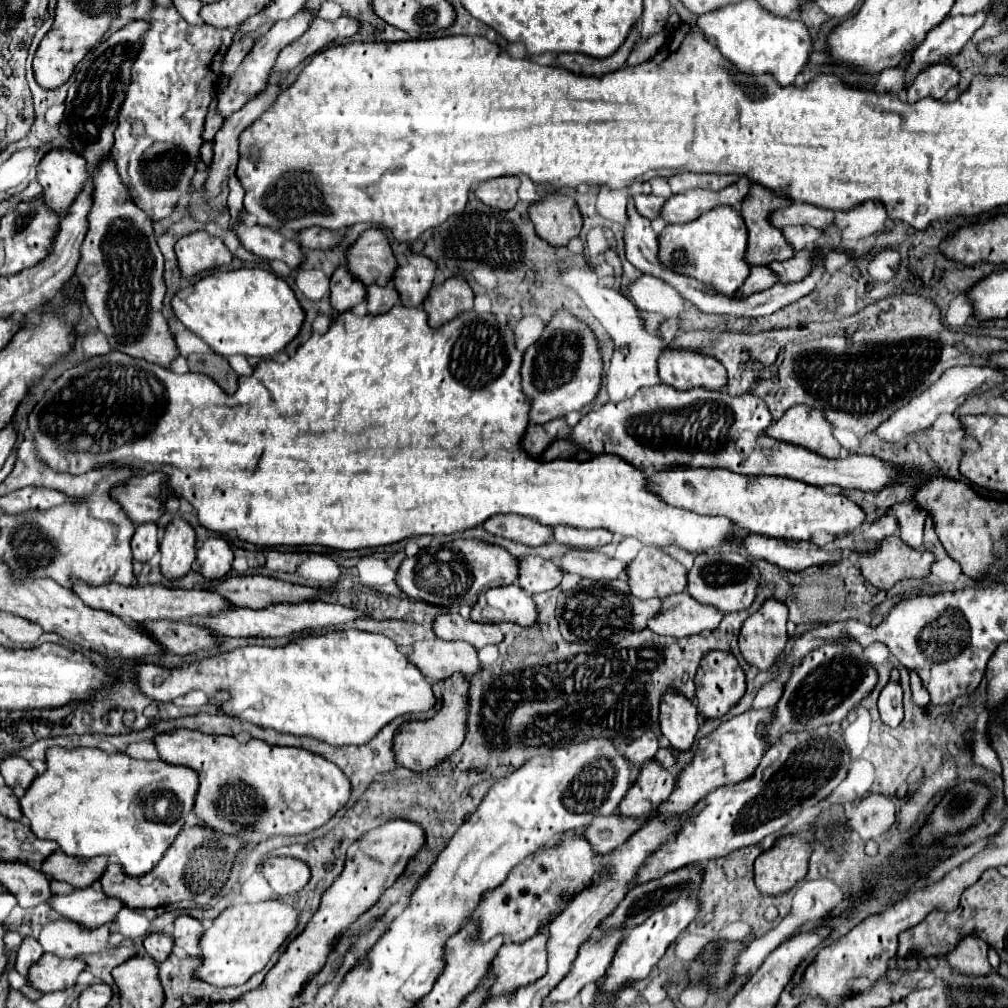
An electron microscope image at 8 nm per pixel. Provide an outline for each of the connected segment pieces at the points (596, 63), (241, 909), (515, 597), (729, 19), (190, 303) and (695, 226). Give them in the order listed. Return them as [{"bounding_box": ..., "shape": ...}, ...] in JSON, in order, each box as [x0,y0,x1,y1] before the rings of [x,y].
[{"bounding_box":[557,23,639,75],"shape":[[[635,23],[635,27],[629,31],[623,47],[619,47],[619,51],[615,51],[615,55],[609,55],[607,59],[595,59],[595,57],[587,57],[581,53],[561,53],[557,55],[557,63],[565,69],[569,69],[571,73],[577,75],[607,75],[611,71],[617,71],[625,65],[631,49],[635,47],[635,41],[639,39],[639,27]]]},{"bounding_box":[197,899,299,987],"shape":[[[281,899],[230,905],[213,921],[213,927],[209,927],[199,941],[203,965],[197,969],[197,977],[217,987],[243,985],[251,975],[267,965],[271,955],[297,927],[297,921],[299,911]]]},{"bounding_box":[471,585,539,625],"shape":[[[519,585],[507,587],[493,587],[479,595],[477,603],[473,605],[471,619],[477,623],[503,623],[513,621],[519,625],[533,625],[537,623],[539,611],[531,595],[523,591]]]},{"bounding_box":[697,1,811,85],"shape":[[[755,1],[733,3],[697,17],[697,27],[709,43],[713,43],[721,55],[735,65],[741,73],[763,75],[771,73],[779,85],[791,85],[799,69],[809,59],[811,39],[807,27],[801,21],[787,21],[783,17],[773,17],[769,11],[761,9]]]},{"bounding_box":[171,267,305,357],"shape":[[[247,267],[201,277],[191,287],[179,289],[171,299],[171,307],[189,331],[223,357],[271,357],[299,333],[305,319],[301,305],[283,279],[271,271]]]},{"bounding_box":[659,207,749,295],"shape":[[[715,207],[695,221],[669,223],[659,235],[659,261],[679,275],[687,275],[715,287],[721,295],[733,295],[749,275],[745,247],[747,227],[743,217],[731,207]]]}]

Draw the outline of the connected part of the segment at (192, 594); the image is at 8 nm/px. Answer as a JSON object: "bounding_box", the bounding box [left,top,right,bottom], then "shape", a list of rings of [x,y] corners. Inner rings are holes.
{"bounding_box":[73,583,233,623],"shape":[[[73,583],[73,591],[81,597],[81,601],[93,609],[103,609],[107,613],[113,613],[123,619],[131,619],[133,623],[143,621],[157,621],[157,619],[171,619],[171,621],[187,621],[197,615],[217,615],[233,605],[223,599],[223,595],[215,595],[213,591],[203,589],[181,589],[181,587],[167,587],[167,585],[145,585],[145,587],[125,587],[119,583],[107,583],[99,587],[91,585],[79,585]]]}

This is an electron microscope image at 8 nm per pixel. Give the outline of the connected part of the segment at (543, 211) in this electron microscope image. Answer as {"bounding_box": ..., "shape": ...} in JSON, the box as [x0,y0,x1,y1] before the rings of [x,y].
{"bounding_box":[529,193,583,245],"shape":[[[547,193],[529,207],[529,217],[537,235],[551,245],[567,245],[569,239],[579,237],[583,225],[575,199],[563,193]]]}

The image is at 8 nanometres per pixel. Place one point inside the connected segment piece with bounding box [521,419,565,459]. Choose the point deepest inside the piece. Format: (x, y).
(537, 438)

